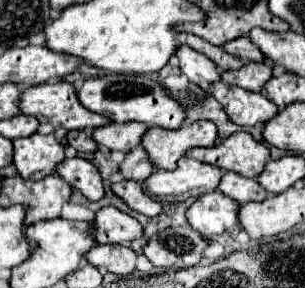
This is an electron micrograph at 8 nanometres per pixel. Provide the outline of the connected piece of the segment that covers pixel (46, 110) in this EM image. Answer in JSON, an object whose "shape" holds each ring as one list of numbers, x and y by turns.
{"shape":[[61,81,61,83,45,83,45,85,35,85,35,87,25,87,21,93,21,113,37,117,41,123,51,123,55,129,97,129,103,127,105,123,111,123,111,119,105,119,103,115,97,115,85,107,81,107,77,99,77,91,73,83]]}

